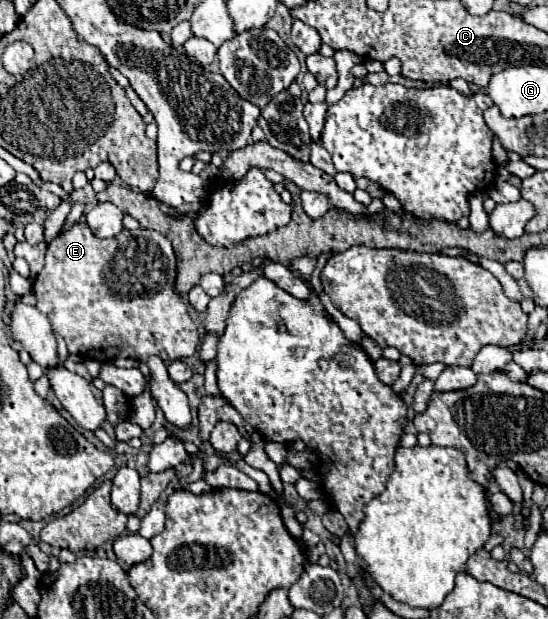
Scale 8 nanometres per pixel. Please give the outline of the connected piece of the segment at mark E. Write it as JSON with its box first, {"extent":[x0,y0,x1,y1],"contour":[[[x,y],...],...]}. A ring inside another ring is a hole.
{"extent":[33,222,199,362],"contour":[[[77,222],[69,228],[63,228],[61,234],[47,246],[47,254],[45,254],[45,266],[43,270],[37,274],[35,278],[35,286],[33,292],[37,296],[37,308],[51,320],[53,332],[63,336],[67,342],[67,348],[71,354],[77,354],[85,360],[97,360],[97,362],[113,362],[117,358],[133,358],[137,362],[147,362],[149,356],[159,356],[163,358],[163,362],[171,362],[171,360],[179,360],[179,358],[187,358],[193,356],[199,344],[199,334],[197,334],[197,326],[193,324],[187,304],[181,300],[181,296],[175,292],[175,278],[177,278],[177,260],[175,260],[175,252],[171,242],[155,232],[155,230],[145,230],[145,228],[137,228],[137,230],[123,230],[119,236],[115,238],[95,238],[93,232],[87,228],[85,222]]]}

